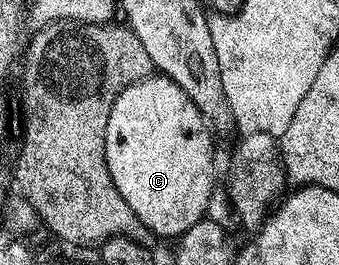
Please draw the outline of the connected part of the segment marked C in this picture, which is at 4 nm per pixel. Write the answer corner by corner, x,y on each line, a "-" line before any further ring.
163,76
143,78
140,82
130,84
130,88
123,90
118,100
114,100
114,108
110,108
110,124
106,124
106,164
110,168
114,188
118,188
118,192
122,192
122,200
126,200
130,208
134,208
134,216
138,216
138,220
142,220
142,224
146,224
146,228
153,230
161,239
179,239
181,234
194,228
194,224
198,224
207,215
204,213
208,210
208,201
212,198
212,185
216,182
216,162
212,159
212,137
214,137
213,131
206,128
200,109
193,104
190,96
186,96
186,92
182,92
182,88
178,88
178,84
174,84
174,80
169,78

